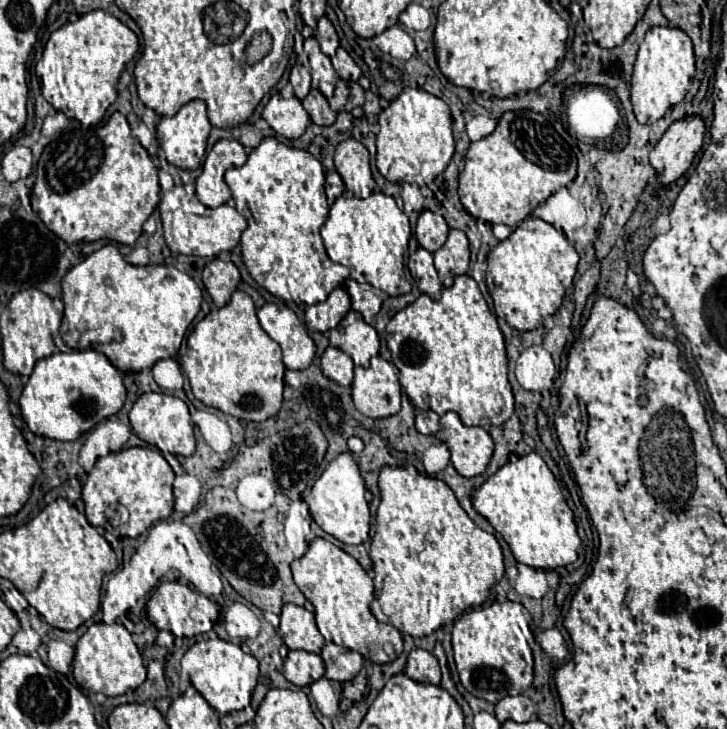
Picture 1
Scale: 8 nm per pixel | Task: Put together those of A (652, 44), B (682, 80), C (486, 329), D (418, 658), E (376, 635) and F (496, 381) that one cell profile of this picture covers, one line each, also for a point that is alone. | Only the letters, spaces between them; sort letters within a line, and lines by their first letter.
A B
C F
D
E

